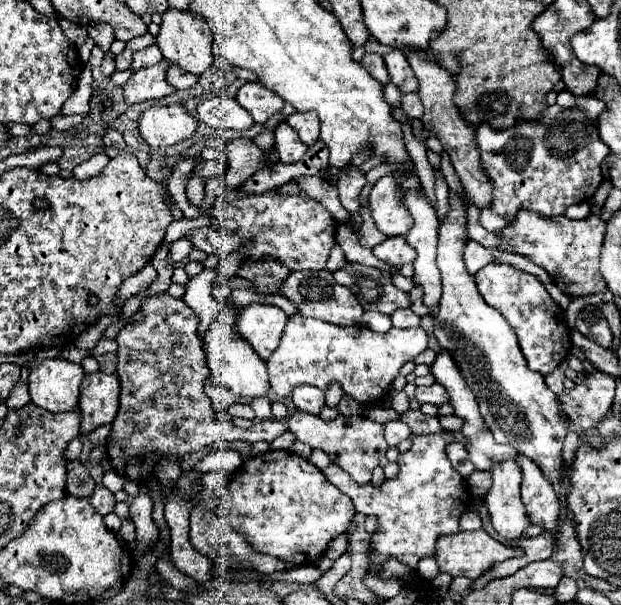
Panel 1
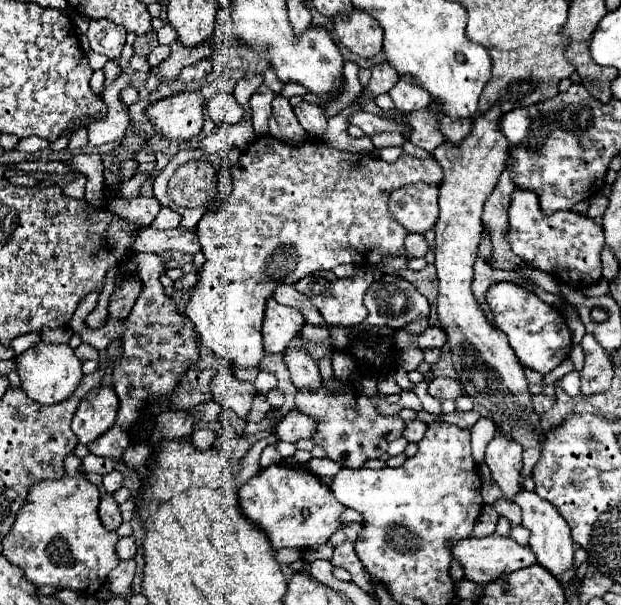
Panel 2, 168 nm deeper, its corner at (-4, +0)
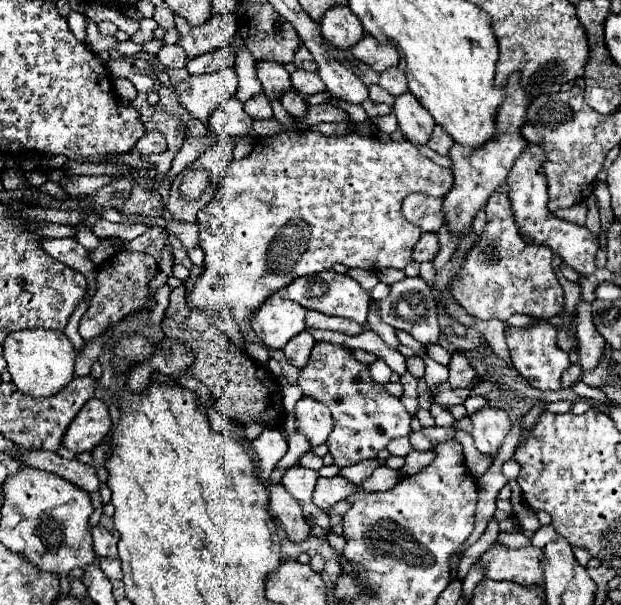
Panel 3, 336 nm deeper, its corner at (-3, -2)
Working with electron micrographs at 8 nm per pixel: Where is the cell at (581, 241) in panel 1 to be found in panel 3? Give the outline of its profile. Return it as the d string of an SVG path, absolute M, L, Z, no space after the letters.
M534 144L526 146L524 152L516 158L508 174L506 184L510 186L510 200L512 200L512 212L514 212L516 226L520 234L528 234L530 238L534 238L534 242L552 248L552 252L558 254L562 262L572 266L576 272L584 276L592 274L596 270L594 256L598 250L598 240L592 236L592 232L586 226L564 222L548 210L548 180L544 174L544 160L546 160L544 148L534 146Z

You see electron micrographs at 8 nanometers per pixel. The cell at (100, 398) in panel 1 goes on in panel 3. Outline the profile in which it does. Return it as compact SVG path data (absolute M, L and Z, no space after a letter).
M92 398L76 414L72 424L62 436L62 446L72 452L92 452L112 430L108 408L102 400Z

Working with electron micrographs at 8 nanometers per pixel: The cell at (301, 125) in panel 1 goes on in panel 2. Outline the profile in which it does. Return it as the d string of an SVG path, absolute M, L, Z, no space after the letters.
M299 102L295 108L295 116L299 120L299 124L313 136L313 138L323 138L327 132L327 118L321 110L321 106L317 104L309 104L309 102Z

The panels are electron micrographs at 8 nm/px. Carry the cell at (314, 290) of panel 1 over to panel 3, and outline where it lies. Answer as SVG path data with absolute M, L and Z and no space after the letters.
M324 270L316 272L310 276L300 276L298 280L290 282L286 286L286 296L298 304L302 304L306 310L316 310L326 316L342 316L350 318L358 324L366 322L368 316L368 306L370 306L370 294L362 290L362 286L350 278L348 274L336 274L334 270Z

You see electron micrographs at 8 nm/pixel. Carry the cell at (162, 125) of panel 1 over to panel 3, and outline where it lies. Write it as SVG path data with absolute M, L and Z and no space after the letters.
M234 66L220 68L212 74L188 76L186 80L174 84L174 90L180 96L182 106L204 124L208 122L208 114L218 104L236 94L236 88L238 88L238 76Z

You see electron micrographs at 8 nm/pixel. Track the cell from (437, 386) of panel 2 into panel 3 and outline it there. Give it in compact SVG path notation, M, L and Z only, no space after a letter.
M454 352L452 362L448 364L448 370L450 370L448 382L450 382L452 388L470 388L470 384L476 380L474 366L460 352Z

